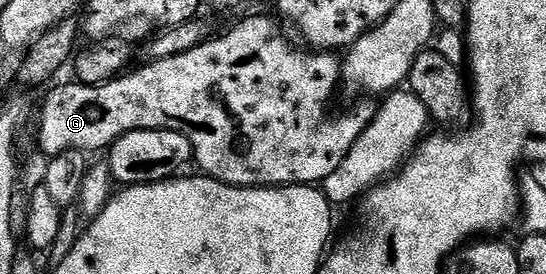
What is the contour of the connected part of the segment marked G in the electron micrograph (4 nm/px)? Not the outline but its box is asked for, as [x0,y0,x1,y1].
[37,17,377,187]

